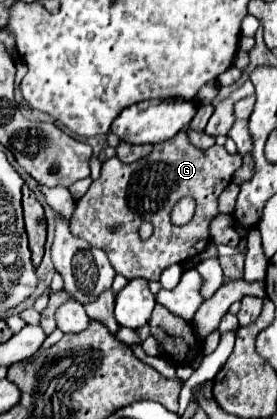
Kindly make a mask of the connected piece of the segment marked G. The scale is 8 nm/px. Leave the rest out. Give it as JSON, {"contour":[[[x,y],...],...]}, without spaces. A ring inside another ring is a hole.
{"contour":[[[180,131],[166,143],[156,143],[152,153],[136,163],[126,165],[118,157],[112,157],[102,163],[100,177],[92,181],[86,195],[76,201],[70,231],[86,239],[92,247],[102,249],[118,275],[126,279],[144,277],[158,281],[166,267],[184,263],[204,251],[210,241],[208,225],[212,217],[218,215],[218,195],[240,165],[240,153],[230,155],[226,147],[220,145],[212,145],[204,151],[196,149],[188,141],[186,131]],[[186,195],[196,201],[194,217],[186,225],[174,225],[170,221],[170,211]],[[144,221],[154,225],[154,233],[148,241],[138,237],[138,229]]]}

